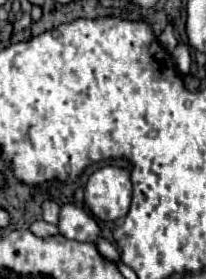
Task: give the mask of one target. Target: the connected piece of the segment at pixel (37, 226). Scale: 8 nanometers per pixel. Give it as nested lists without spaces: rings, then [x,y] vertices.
[[[39,219],[39,221],[33,221],[29,229],[31,229],[31,231],[33,231],[37,237],[49,237],[49,235],[57,235],[57,233],[59,233],[55,225],[51,225],[51,223],[43,221],[43,219]]]

